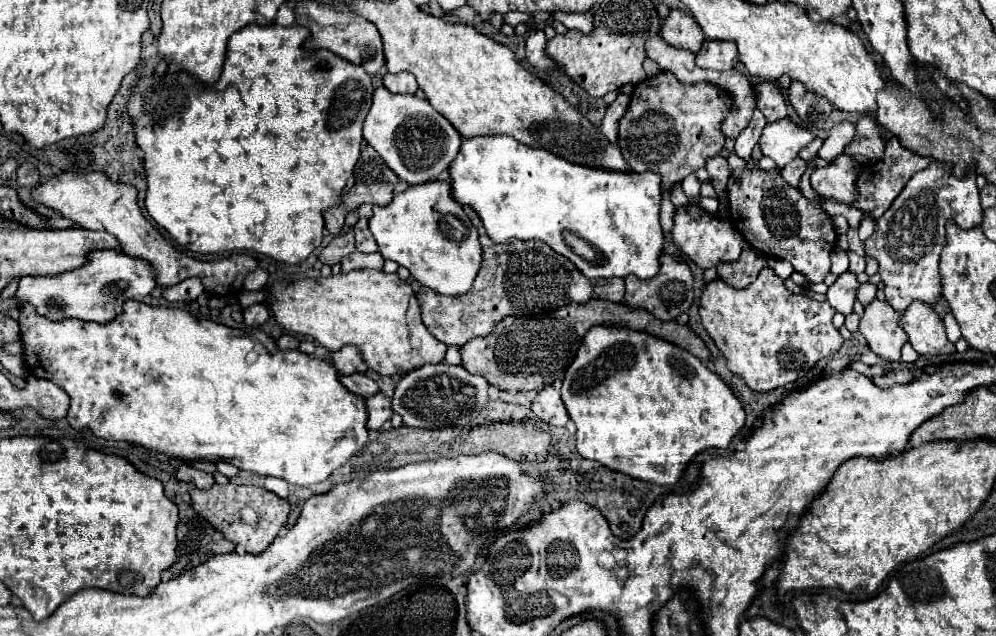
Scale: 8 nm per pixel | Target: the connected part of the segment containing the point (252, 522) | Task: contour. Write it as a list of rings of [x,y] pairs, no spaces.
[[[227,483],[227,485],[213,485],[209,491],[193,487],[189,495],[195,513],[199,513],[205,521],[209,521],[211,527],[219,531],[227,541],[241,545],[251,555],[259,555],[273,543],[273,539],[285,527],[291,511],[289,501],[279,499],[275,493],[261,487]]]

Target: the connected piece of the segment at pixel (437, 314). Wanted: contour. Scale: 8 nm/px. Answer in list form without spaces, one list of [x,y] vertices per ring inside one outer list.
[[[479,225],[477,231],[479,231],[479,243],[481,243],[481,251],[483,251],[483,263],[479,267],[473,287],[465,295],[457,295],[457,297],[437,295],[435,291],[429,291],[427,287],[421,287],[417,293],[417,299],[421,303],[423,323],[441,343],[463,347],[473,337],[487,337],[495,329],[495,325],[501,323],[501,319],[505,319],[509,315],[523,317],[523,315],[545,313],[545,311],[553,311],[553,309],[559,309],[569,303],[587,303],[593,297],[591,281],[585,279],[585,275],[581,275],[581,271],[577,271],[577,267],[573,267],[573,263],[569,263],[569,259],[551,251],[549,245],[545,245],[541,241],[519,241],[519,239],[515,239],[515,241],[509,239],[507,243],[493,243],[485,235],[483,225]]]

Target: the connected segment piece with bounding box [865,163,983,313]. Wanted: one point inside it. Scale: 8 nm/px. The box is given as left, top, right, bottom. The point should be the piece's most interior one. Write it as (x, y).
(907, 243)

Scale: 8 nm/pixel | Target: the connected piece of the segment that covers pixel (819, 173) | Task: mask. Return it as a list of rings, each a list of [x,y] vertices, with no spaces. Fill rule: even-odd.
[[[839,155],[829,167],[817,167],[811,173],[811,187],[823,197],[851,205],[857,197],[857,171],[861,171],[857,163],[853,163],[847,155]]]

